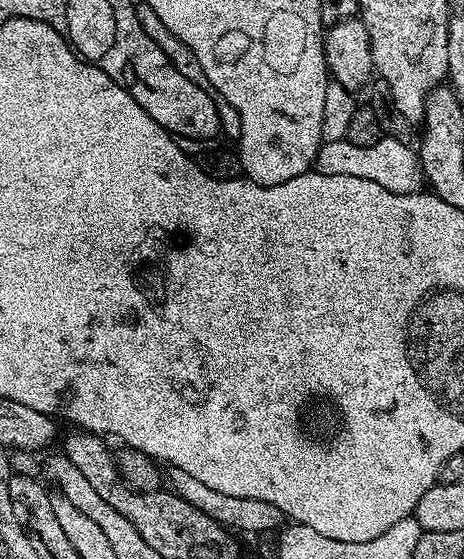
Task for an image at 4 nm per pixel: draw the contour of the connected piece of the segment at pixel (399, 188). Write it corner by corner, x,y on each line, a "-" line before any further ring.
384,138
376,142
376,146
352,146
347,140
325,142
318,149
318,157
314,160
314,168
320,174
344,174
352,178
368,178
368,182
376,182
376,186
384,186
384,190
403,196
419,191
423,187
424,177
418,153
409,143

